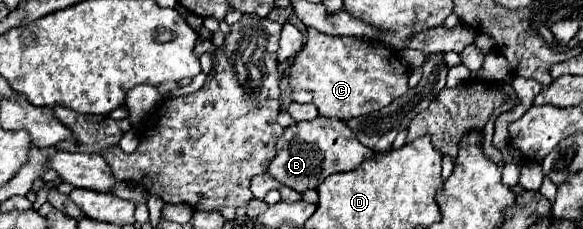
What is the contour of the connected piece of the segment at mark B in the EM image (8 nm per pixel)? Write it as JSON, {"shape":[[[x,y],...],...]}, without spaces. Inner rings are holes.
{"shape":[[[316,117],[306,123],[292,123],[284,129],[284,135],[276,143],[276,157],[272,159],[268,173],[278,179],[282,185],[304,193],[306,189],[316,189],[324,177],[340,171],[356,169],[364,159],[370,159],[374,153],[360,145],[342,119]]]}

